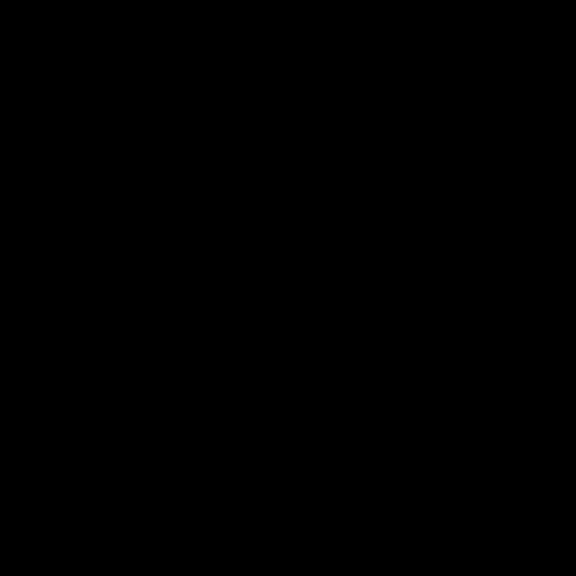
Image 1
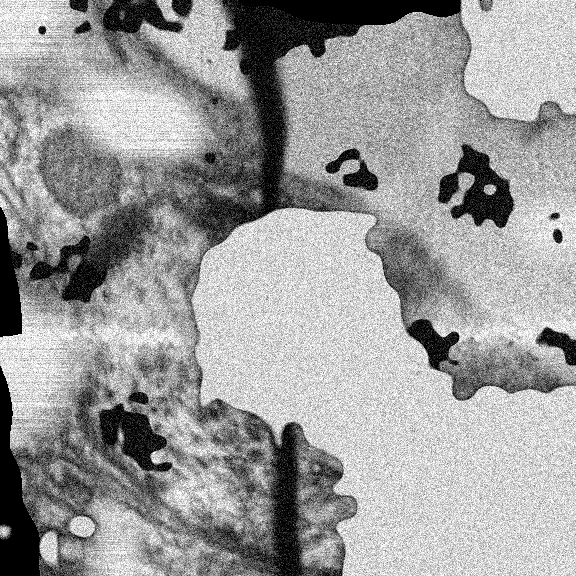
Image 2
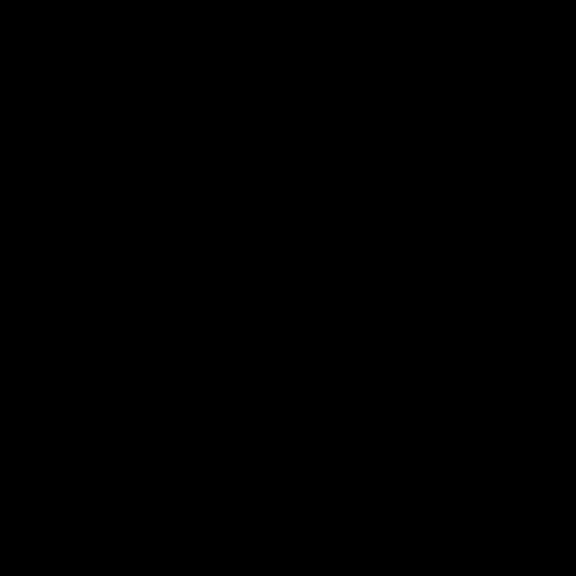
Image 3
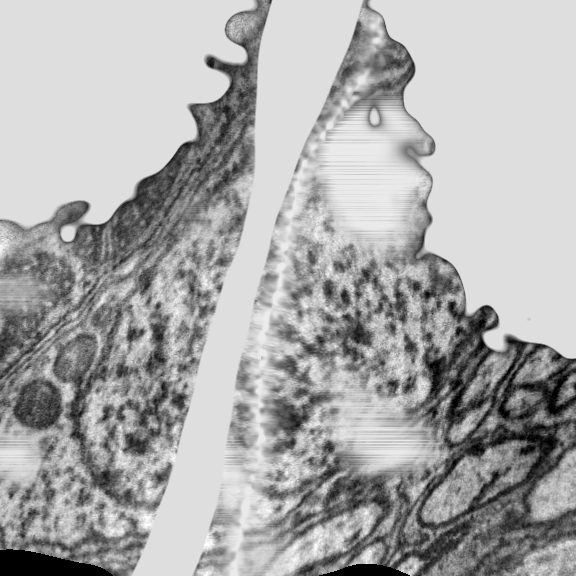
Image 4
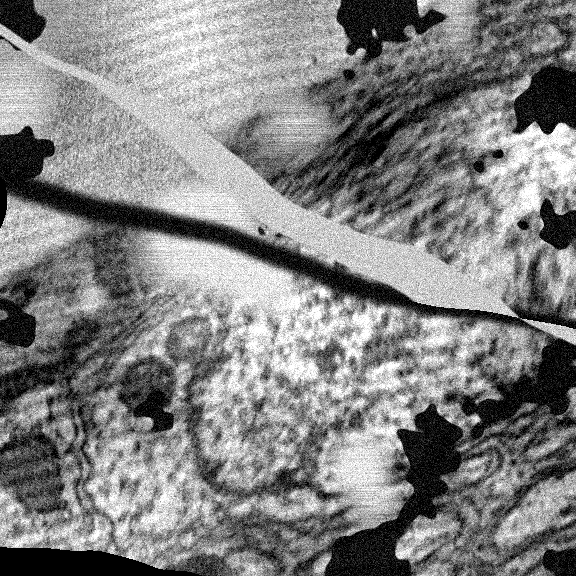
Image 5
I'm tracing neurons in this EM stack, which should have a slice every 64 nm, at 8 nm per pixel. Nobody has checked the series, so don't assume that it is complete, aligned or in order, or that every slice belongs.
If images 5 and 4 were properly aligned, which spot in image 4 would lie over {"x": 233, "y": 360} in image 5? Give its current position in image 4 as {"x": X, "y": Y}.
{"x": 113, "y": 376}

